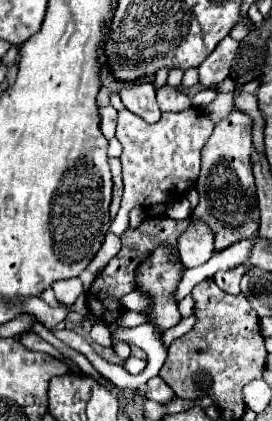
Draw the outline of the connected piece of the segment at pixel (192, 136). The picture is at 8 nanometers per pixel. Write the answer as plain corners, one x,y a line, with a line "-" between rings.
188,108
182,112
168,112
156,124
144,122
130,110
118,112
116,138
124,146
120,156
124,176
124,198
116,218
110,224
110,232
122,236
128,228
128,214
132,208
156,208
172,204
184,196
198,180
200,152
212,134
212,120
200,108

